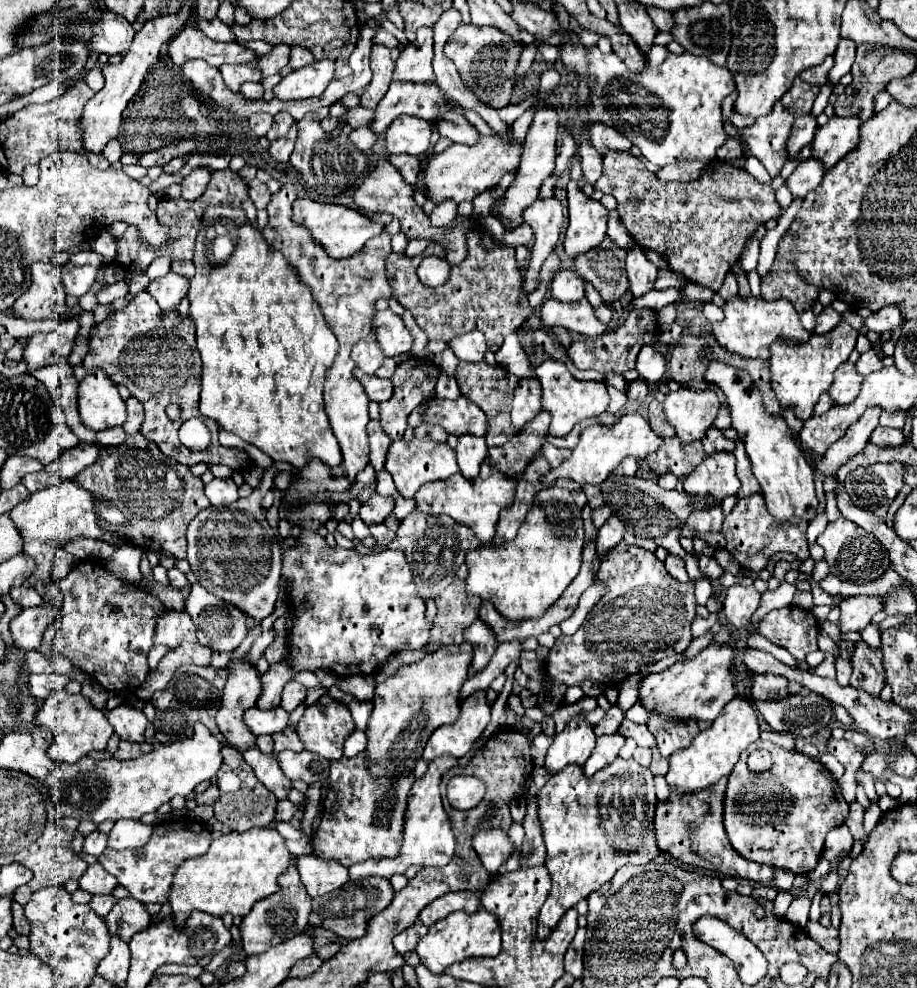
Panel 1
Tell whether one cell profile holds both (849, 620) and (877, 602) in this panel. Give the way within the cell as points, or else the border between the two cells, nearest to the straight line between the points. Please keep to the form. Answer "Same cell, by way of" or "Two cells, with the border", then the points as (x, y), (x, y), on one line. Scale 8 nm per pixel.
Same cell, by way of (861, 611)

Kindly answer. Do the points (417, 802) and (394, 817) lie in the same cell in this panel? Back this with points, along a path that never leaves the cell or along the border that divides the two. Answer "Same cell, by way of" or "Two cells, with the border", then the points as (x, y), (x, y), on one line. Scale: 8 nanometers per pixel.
Two cells, with the border (364, 863), (369, 859), (396, 857), (399, 854), (403, 844), (403, 827), (406, 823), (407, 799), (417, 779)

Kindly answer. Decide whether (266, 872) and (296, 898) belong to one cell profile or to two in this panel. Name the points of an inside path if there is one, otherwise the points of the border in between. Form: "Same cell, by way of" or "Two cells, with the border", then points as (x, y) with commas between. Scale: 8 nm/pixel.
Two cells, with the border (243, 917), (250, 913), (256, 902), (260, 902), (260, 900), (279, 892), (278, 878), (285, 874), (286, 870), (289, 870), (289, 867), (295, 863)

